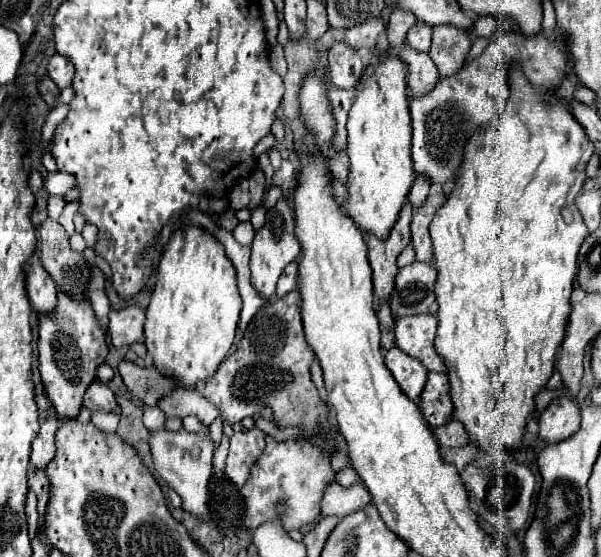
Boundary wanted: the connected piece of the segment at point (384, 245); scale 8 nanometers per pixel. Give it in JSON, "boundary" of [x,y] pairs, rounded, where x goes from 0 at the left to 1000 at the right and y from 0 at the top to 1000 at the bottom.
{"boundary":[[[677,364],[664,382],[661,404],[651,411],[651,422],[644,429],[607,422],[611,447],[614,447],[611,461],[621,483],[621,522],[631,540],[647,540],[654,526],[654,501],[664,487],[661,461],[684,433],[681,400],[684,400],[684,368]]]}

